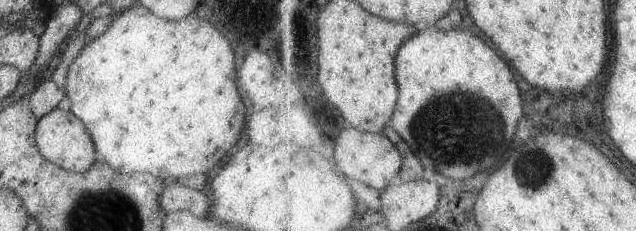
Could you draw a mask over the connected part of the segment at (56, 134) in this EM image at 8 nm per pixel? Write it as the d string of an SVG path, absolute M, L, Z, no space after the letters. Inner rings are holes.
M56 107L37 119L35 130L37 146L42 156L56 166L73 173L83 173L92 168L96 158L96 147L85 124L70 111Z

